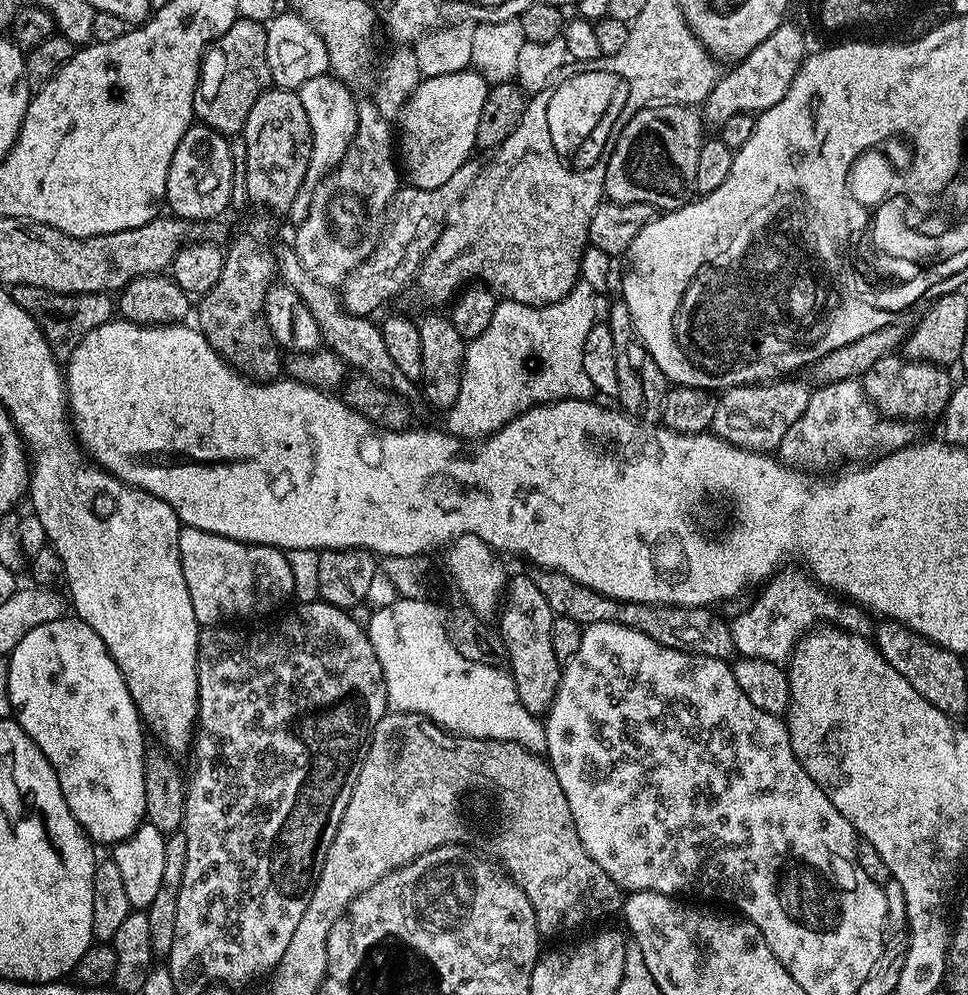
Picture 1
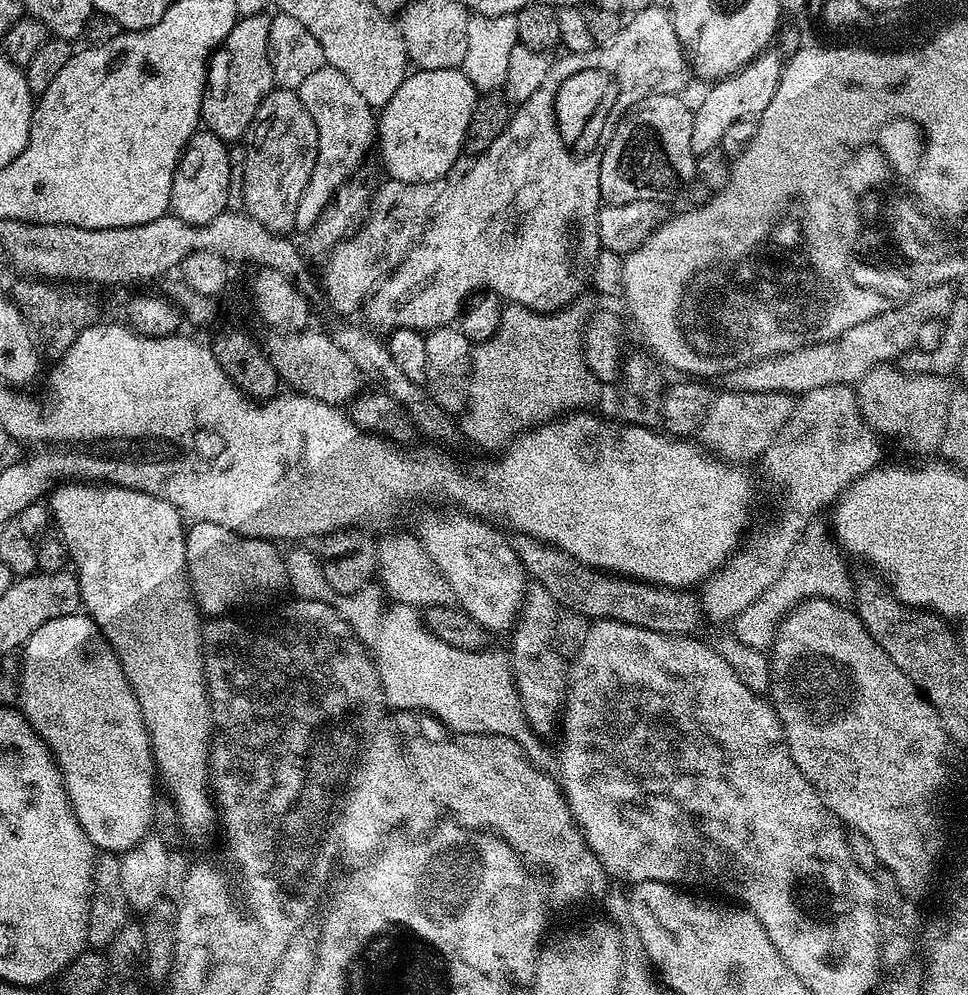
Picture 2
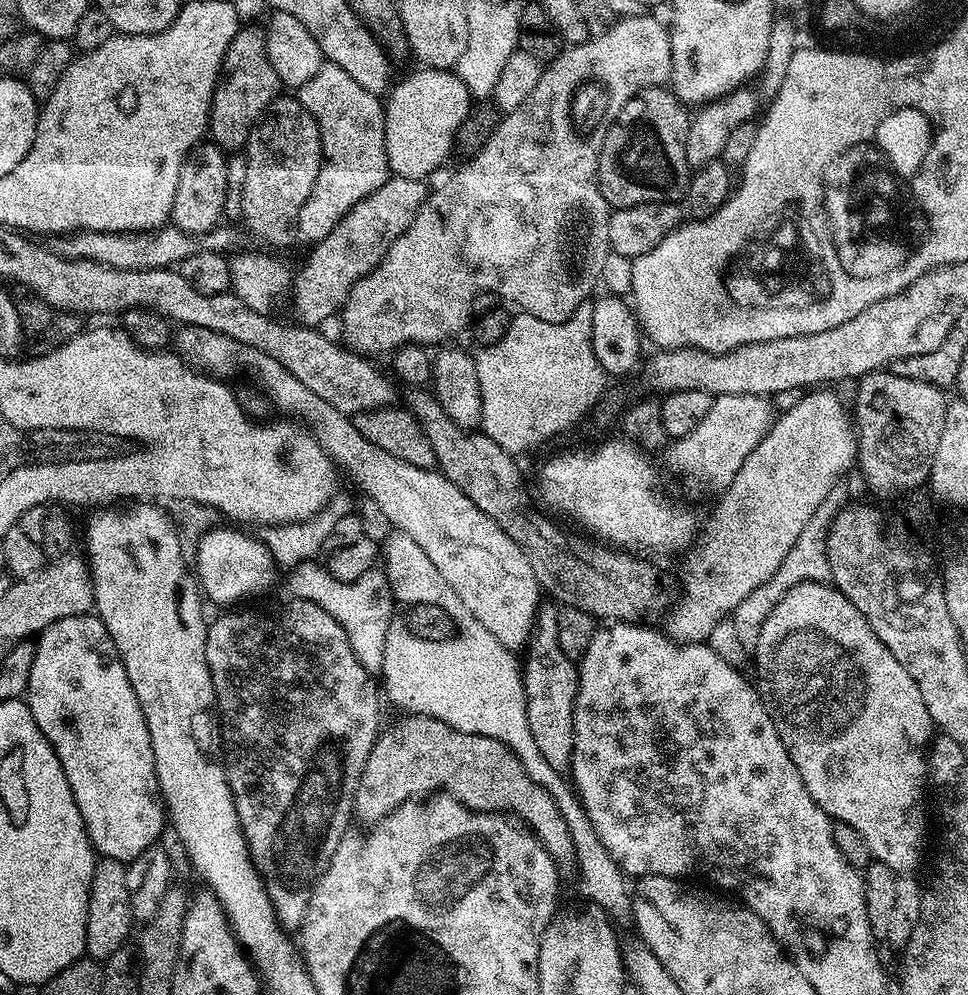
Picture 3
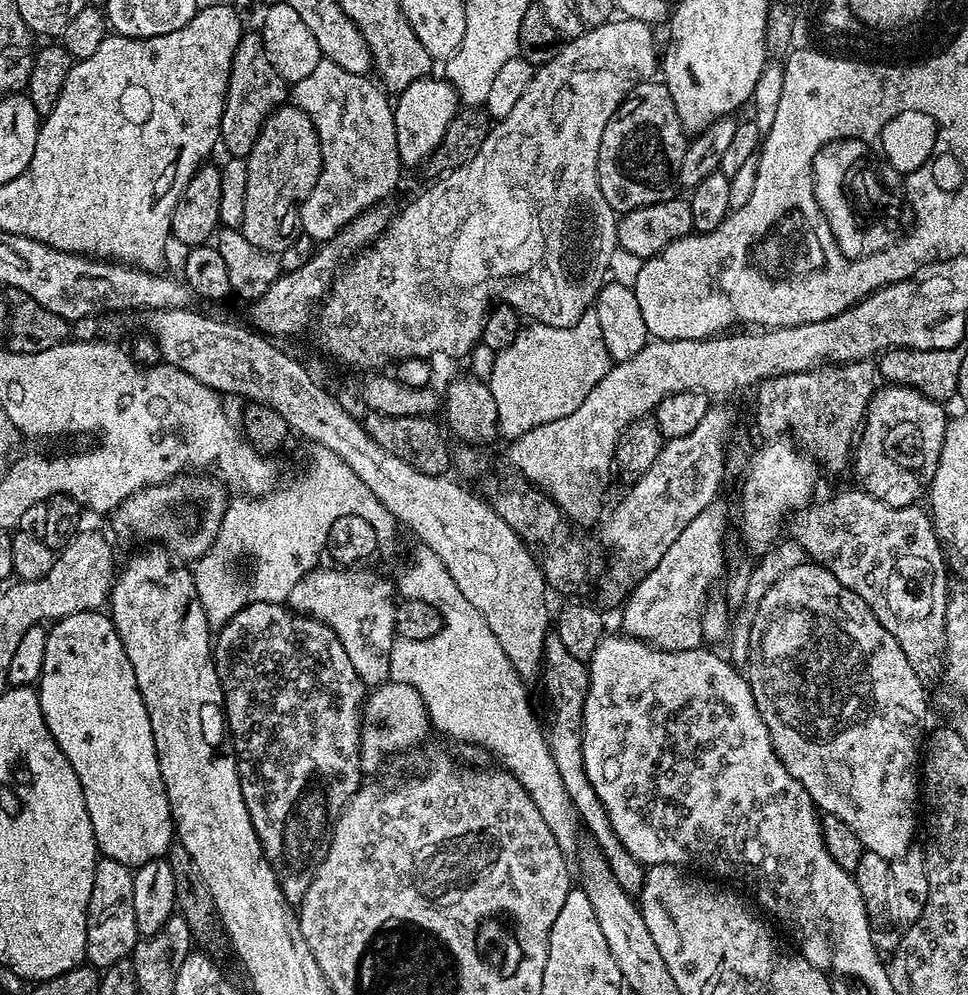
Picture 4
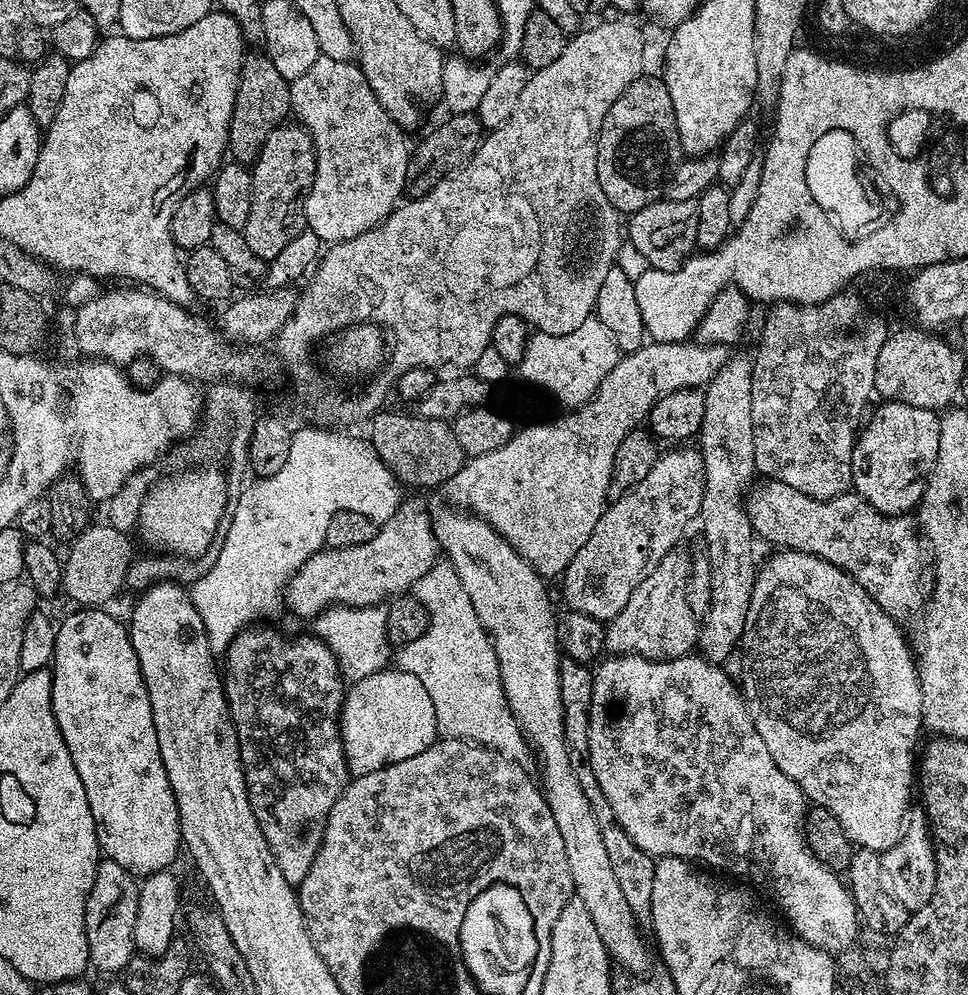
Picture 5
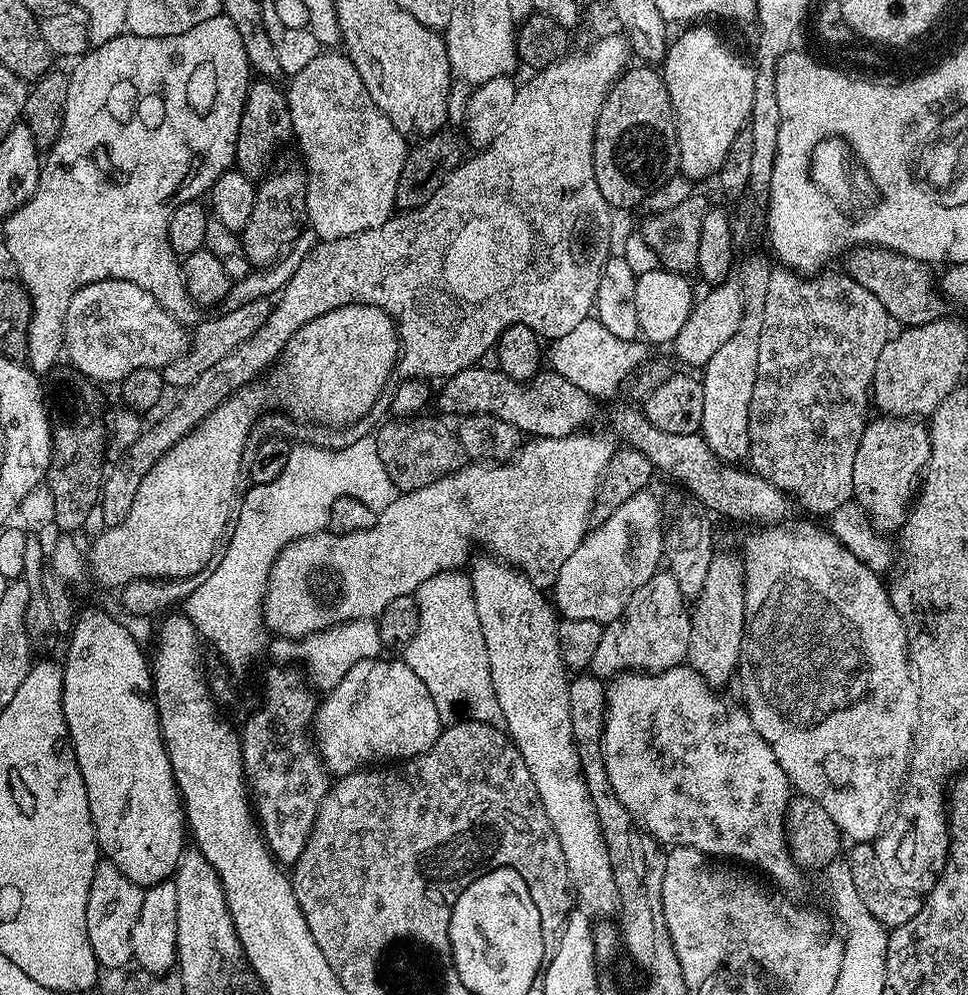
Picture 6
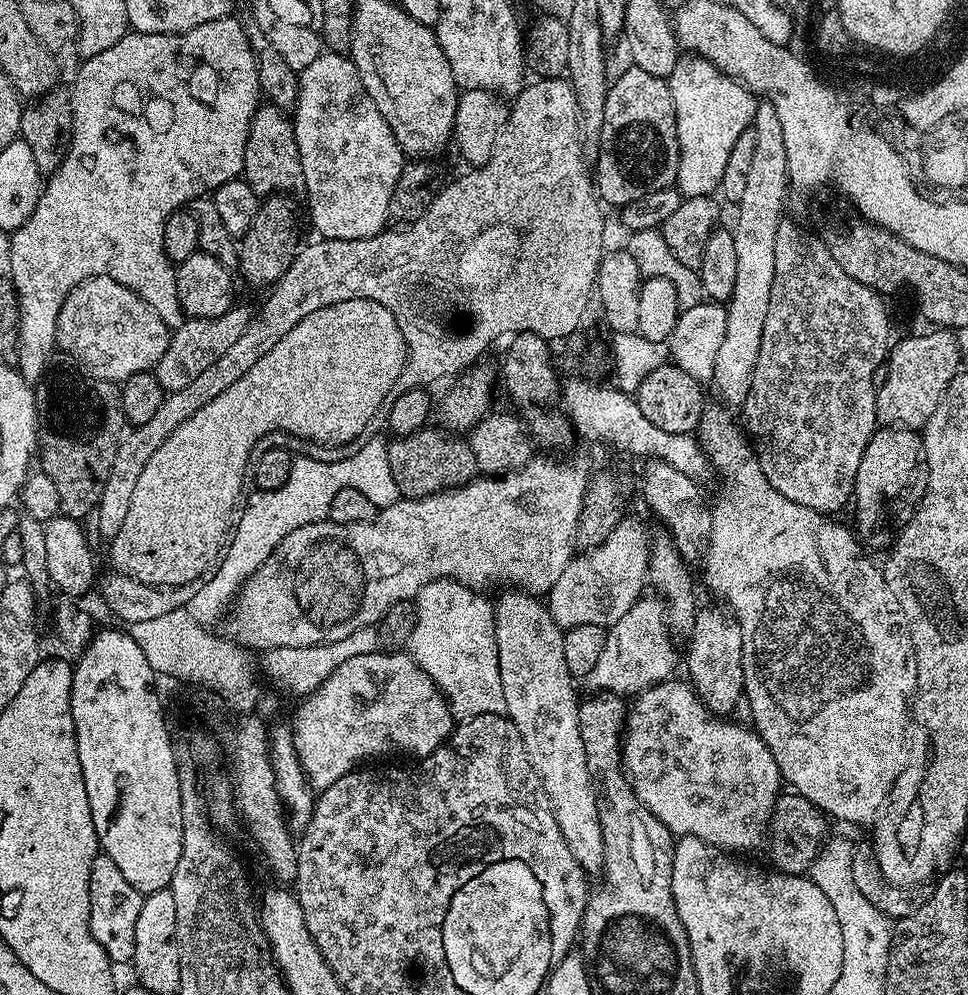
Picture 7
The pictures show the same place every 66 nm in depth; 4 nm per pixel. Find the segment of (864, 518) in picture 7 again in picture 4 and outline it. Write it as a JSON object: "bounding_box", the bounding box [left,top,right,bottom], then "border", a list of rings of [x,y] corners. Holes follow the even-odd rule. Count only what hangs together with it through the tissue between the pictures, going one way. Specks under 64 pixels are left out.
{"bounding_box":[854,384,950,508],"border":[[[903,384],[877,387],[854,444],[854,472],[856,468],[859,487],[878,498],[878,502],[886,502],[886,506],[901,508],[917,503],[921,499],[919,496],[923,492],[925,495],[931,485],[938,458],[942,454],[942,442],[946,438],[946,426],[950,419],[949,413],[944,413],[944,408],[941,401],[923,396],[917,388],[905,388]]]}

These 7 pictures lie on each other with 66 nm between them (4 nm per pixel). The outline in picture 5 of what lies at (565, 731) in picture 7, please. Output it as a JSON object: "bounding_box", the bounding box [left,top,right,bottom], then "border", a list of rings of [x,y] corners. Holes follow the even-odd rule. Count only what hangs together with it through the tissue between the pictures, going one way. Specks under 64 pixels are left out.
{"bounding_box":[432,506,654,974],"border":[[[444,506],[440,513],[432,516],[432,529],[436,535],[436,542],[441,553],[446,555],[447,563],[454,566],[454,570],[458,570],[458,578],[462,578],[462,586],[466,586],[466,594],[470,594],[470,602],[474,602],[474,614],[478,614],[478,618],[482,622],[482,626],[488,632],[488,638],[492,641],[492,649],[498,658],[498,670],[500,671],[500,681],[504,687],[504,696],[508,700],[508,711],[512,713],[513,720],[516,720],[520,729],[524,732],[524,738],[528,741],[533,753],[535,763],[540,763],[539,783],[542,785],[545,802],[550,806],[550,814],[554,814],[554,823],[558,826],[558,834],[562,834],[562,842],[566,846],[566,862],[570,862],[570,878],[574,889],[575,899],[586,902],[586,910],[590,913],[590,919],[594,921],[594,926],[598,930],[602,942],[606,946],[609,957],[625,972],[633,974],[644,974],[649,971],[648,967],[652,964],[652,956],[654,960],[654,952],[644,941],[644,936],[640,933],[641,925],[638,923],[636,916],[630,910],[630,902],[626,902],[626,894],[622,894],[622,886],[618,886],[618,877],[614,875],[614,866],[610,866],[610,854],[606,854],[606,842],[602,842],[602,834],[598,822],[594,818],[594,810],[590,810],[590,802],[586,802],[586,794],[582,794],[582,788],[578,786],[578,778],[572,772],[572,763],[570,762],[570,752],[568,743],[564,740],[564,707],[562,706],[562,688],[560,686],[560,661],[562,653],[560,646],[556,642],[556,618],[557,609],[552,609],[552,600],[548,597],[548,588],[545,577],[539,576],[531,566],[520,557],[518,553],[506,542],[506,538],[502,538],[502,534],[495,532],[485,520],[479,516],[473,516],[463,510],[457,510],[452,506]]]}

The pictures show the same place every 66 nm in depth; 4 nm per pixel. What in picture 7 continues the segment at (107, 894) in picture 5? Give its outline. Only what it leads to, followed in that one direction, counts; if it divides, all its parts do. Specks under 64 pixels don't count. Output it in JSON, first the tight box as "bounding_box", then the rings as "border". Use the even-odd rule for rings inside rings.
{"bounding_box":[90,855,144,965],"border":[[[96,855],[94,866],[90,866],[90,934],[94,934],[94,942],[106,950],[113,965],[127,965],[134,958],[134,925],[138,923],[143,901],[144,897],[126,882],[122,870],[118,870],[108,856]]]}

